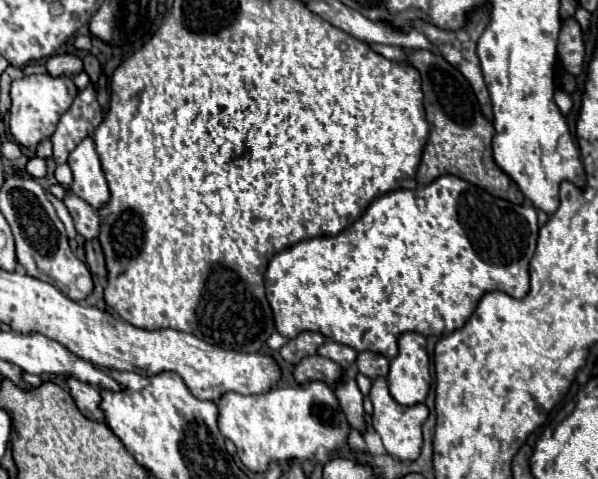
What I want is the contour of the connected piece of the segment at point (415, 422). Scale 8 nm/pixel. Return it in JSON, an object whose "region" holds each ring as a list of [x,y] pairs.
{"region":[[[383,377],[375,379],[373,385],[371,385],[371,391],[369,391],[369,399],[373,403],[373,427],[375,431],[381,435],[381,441],[385,445],[385,451],[393,457],[397,457],[399,461],[407,463],[407,461],[415,461],[421,453],[421,447],[423,447],[423,423],[427,421],[429,417],[429,409],[427,405],[419,403],[419,405],[413,405],[413,407],[403,407],[399,405],[391,393],[389,393],[389,385]]]}

